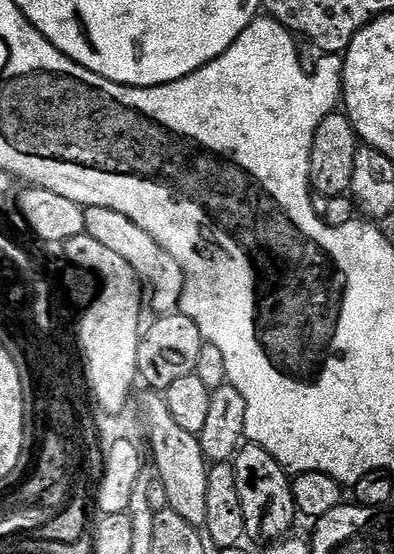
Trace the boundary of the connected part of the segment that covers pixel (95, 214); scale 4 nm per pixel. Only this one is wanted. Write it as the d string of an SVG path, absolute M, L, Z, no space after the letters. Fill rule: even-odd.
M85 208L85 231L95 242L103 242L107 250L115 250L119 258L133 267L134 273L142 281L149 280L153 287L153 308L157 314L173 314L178 311L181 295L185 289L185 272L179 262L167 250L147 234L147 230L131 222L127 214L119 214L119 210L106 208Z

